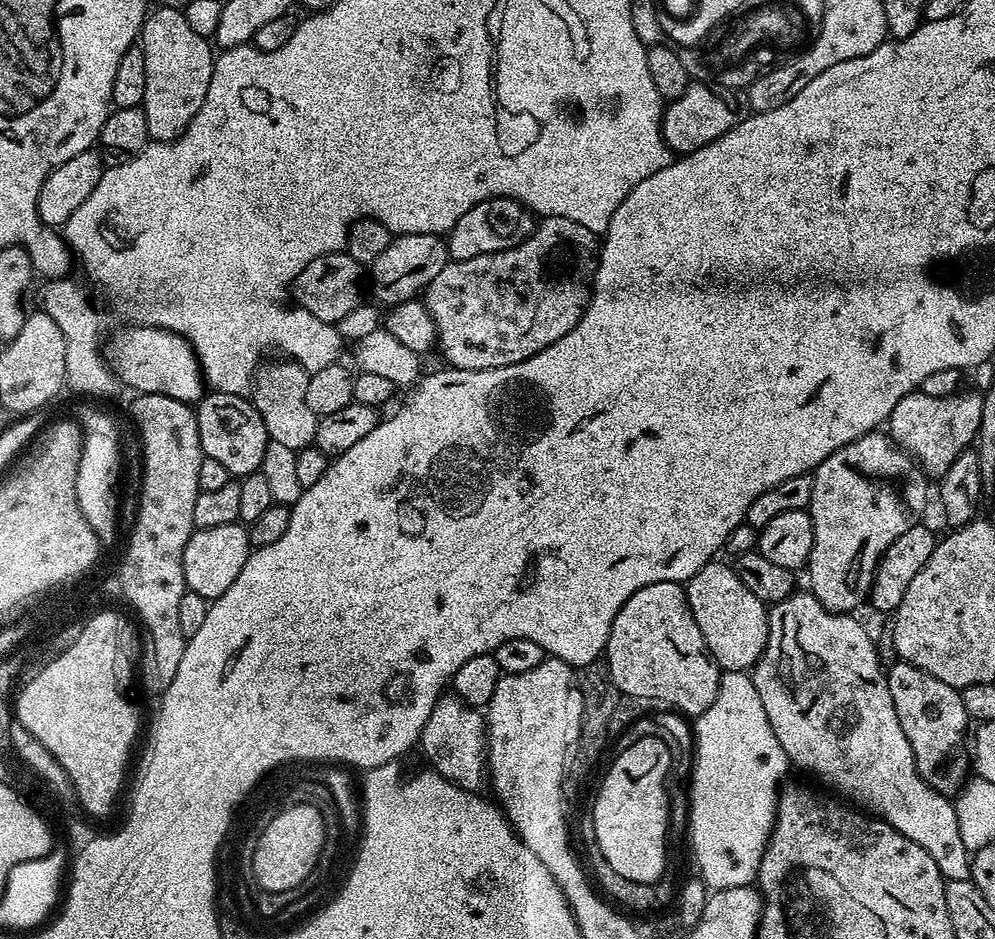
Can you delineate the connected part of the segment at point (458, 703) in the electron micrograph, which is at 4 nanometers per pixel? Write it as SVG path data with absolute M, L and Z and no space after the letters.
M444 694L441 695L440 699L436 701L435 706L430 710L430 718L426 722L426 726L422 726L420 731L420 743L418 745L419 751L424 751L424 756L429 760L431 771L438 773L442 778L446 778L450 782L454 782L458 786L462 786L466 790L471 792L477 791L481 786L480 783L485 783L486 780L486 720L482 715L481 709L479 707L467 704L464 700L461 700L459 696L455 694Z

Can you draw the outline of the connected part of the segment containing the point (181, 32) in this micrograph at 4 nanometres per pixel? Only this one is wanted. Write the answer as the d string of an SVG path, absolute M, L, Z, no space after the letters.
M157 6L157 8L153 7L144 18L144 24L140 28L138 37L138 47L143 50L144 57L146 58L146 94L144 95L142 107L144 109L144 117L146 118L146 126L148 127L148 135L153 141L177 140L177 138L179 138L190 126L194 114L198 114L198 110L202 107L202 101L206 99L206 90L210 90L210 78L212 77L212 66L214 63L213 45L210 43L209 37L197 34L195 30L190 27L190 22L186 22L186 18L181 9Z

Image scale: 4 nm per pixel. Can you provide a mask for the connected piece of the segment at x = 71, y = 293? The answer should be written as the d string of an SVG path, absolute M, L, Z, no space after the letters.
M72 278L53 280L47 287L42 308L50 314L50 318L54 318L54 322L58 322L66 338L67 387L81 392L79 395L84 398L114 395L116 388L118 389L118 381L102 351L102 341L106 336L103 314L88 301L87 294L72 281Z

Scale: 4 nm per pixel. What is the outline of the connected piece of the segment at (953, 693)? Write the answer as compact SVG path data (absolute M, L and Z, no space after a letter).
M903 662L889 667L886 675L894 714L898 714L902 734L906 734L906 742L910 742L916 773L936 792L955 797L970 776L970 748L966 743L970 721L966 706L962 706L961 689L946 686L946 682L938 682L938 678L926 674L926 670Z

